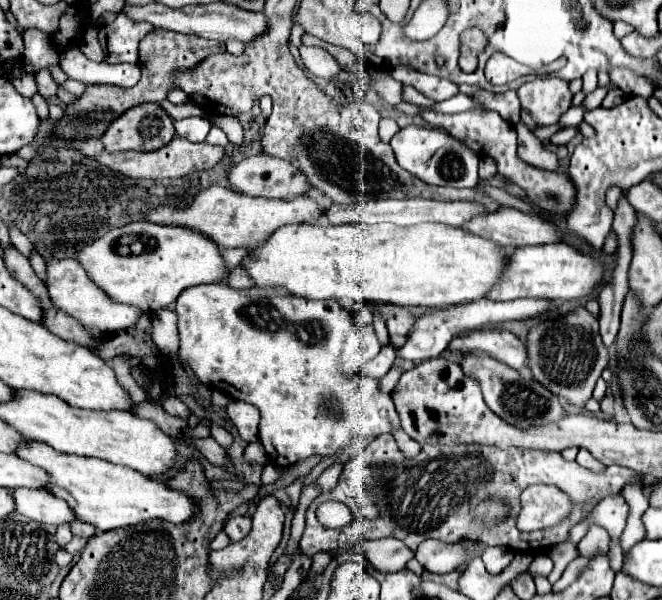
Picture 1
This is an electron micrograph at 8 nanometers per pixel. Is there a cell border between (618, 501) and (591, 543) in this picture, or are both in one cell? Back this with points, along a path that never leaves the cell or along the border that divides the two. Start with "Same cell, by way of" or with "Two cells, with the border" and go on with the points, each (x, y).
Two cells, with the border (578, 543), (586, 536), (588, 530), (593, 525), (605, 528), (611, 536), (611, 548), (608, 556)

